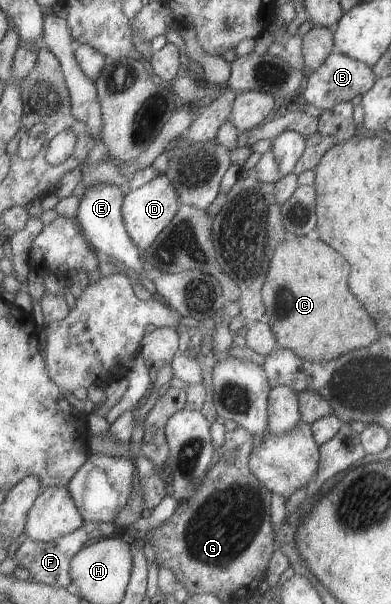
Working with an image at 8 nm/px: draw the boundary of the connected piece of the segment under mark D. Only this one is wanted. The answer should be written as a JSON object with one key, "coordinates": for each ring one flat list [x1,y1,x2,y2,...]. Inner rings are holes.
{"coordinates":[[161,174,151,183,132,189,125,199,125,221,128,225,129,233,132,234,133,241,146,252,157,240,161,233,165,231,176,220,177,214,183,207,181,195,175,189,175,183,169,179,169,174]]}

